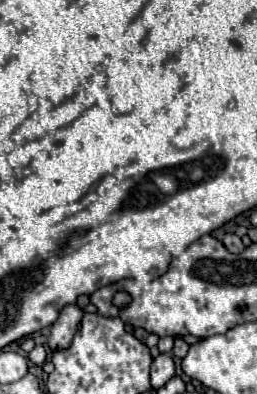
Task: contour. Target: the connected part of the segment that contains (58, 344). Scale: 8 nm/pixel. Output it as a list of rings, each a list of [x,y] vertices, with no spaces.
[[[67,305],[57,321],[51,325],[51,335],[49,335],[49,349],[51,351],[63,351],[71,345],[71,339],[77,331],[77,325],[83,317],[83,311],[77,305]]]

